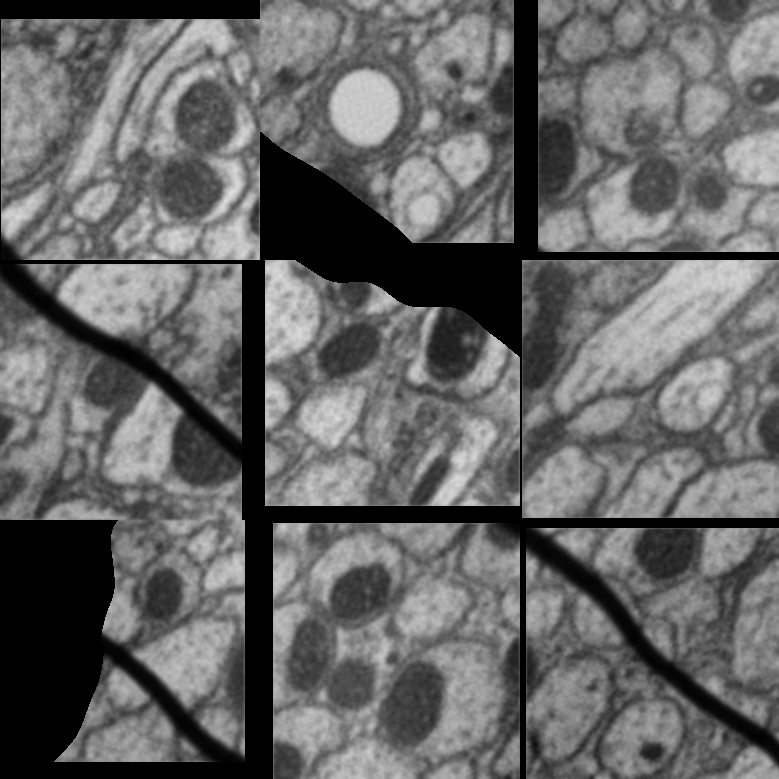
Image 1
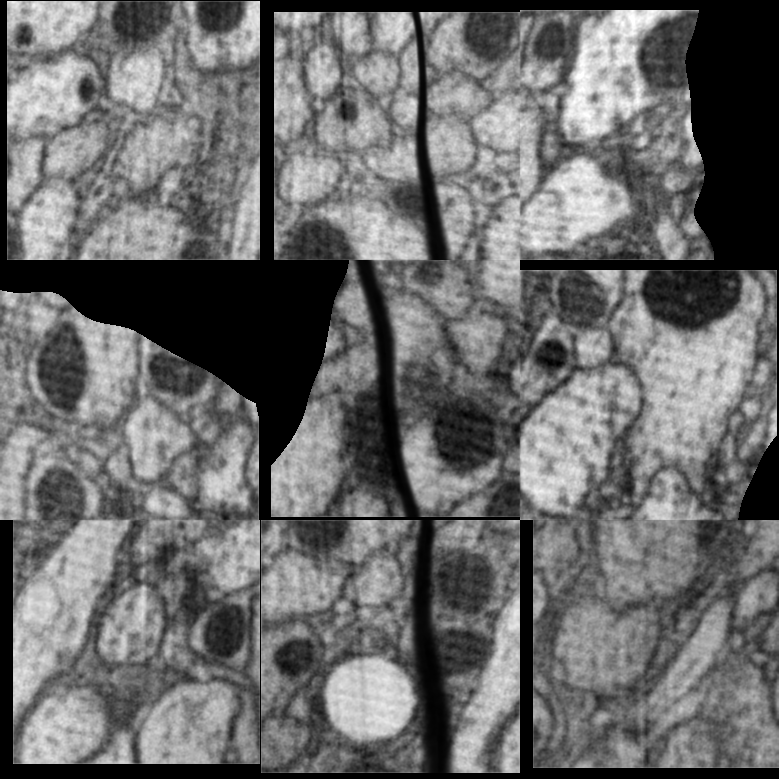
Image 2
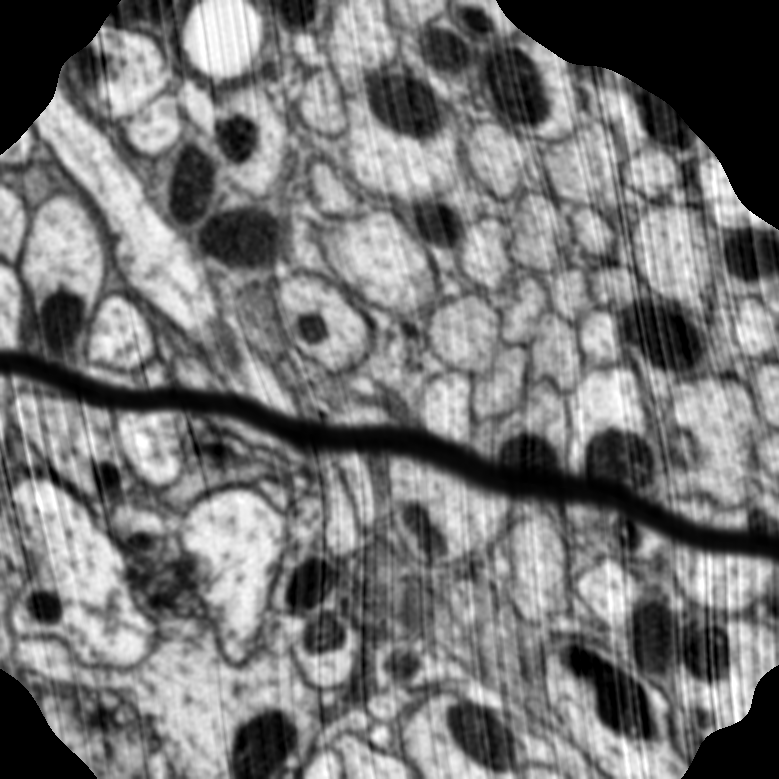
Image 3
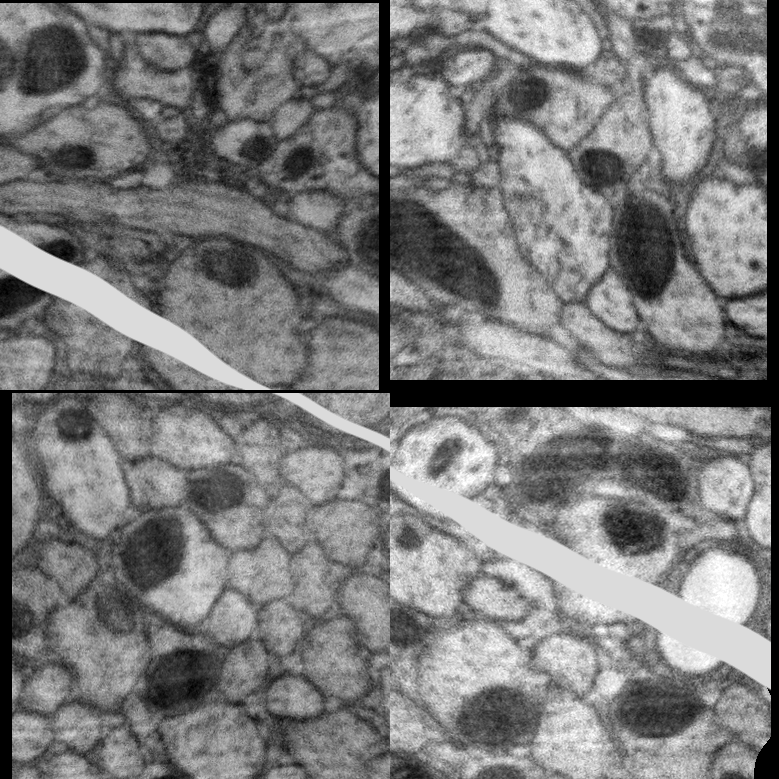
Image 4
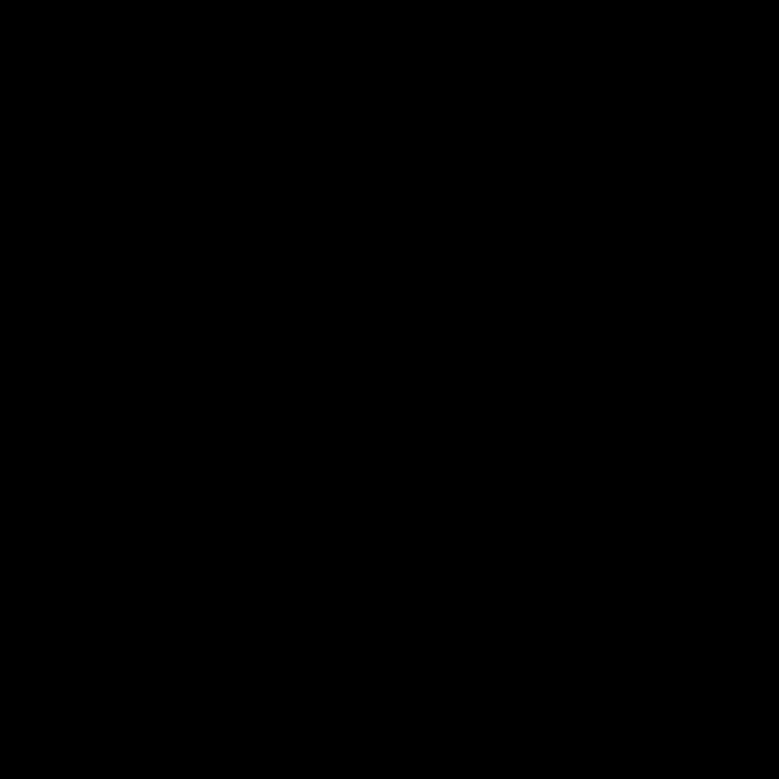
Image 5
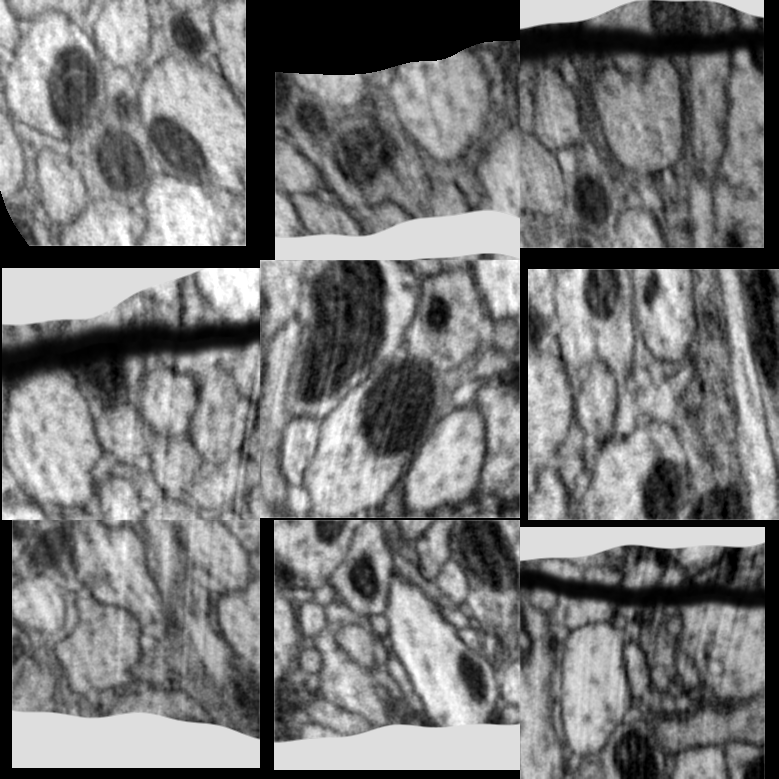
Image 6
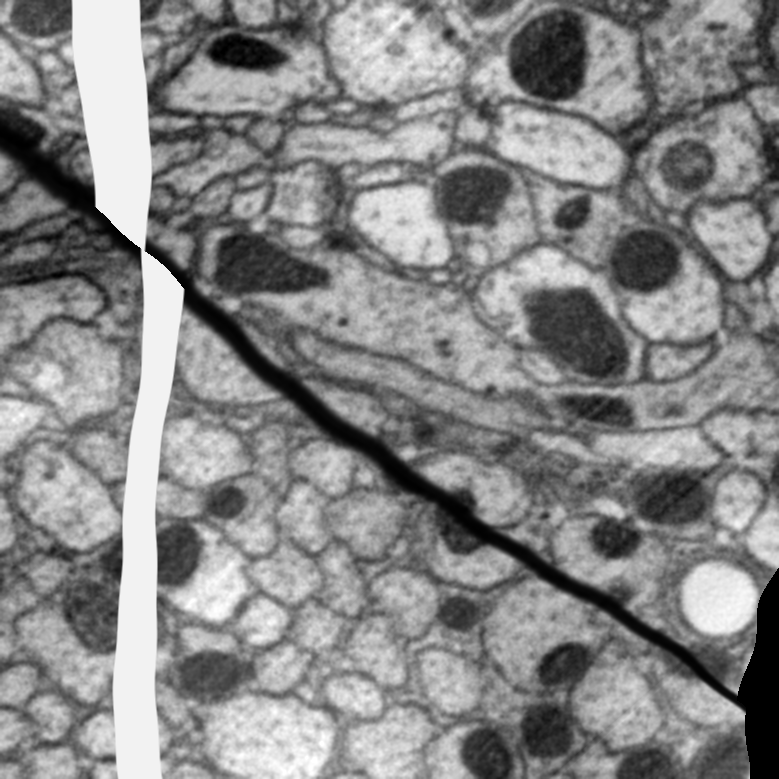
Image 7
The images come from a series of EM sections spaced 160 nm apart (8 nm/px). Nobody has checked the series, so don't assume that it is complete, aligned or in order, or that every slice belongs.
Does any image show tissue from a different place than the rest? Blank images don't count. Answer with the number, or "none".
none

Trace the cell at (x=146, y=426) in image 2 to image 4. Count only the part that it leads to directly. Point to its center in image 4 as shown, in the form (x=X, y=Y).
(x=134, y=79)

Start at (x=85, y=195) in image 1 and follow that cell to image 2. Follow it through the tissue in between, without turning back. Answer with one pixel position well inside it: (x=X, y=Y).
(x=760, y=594)

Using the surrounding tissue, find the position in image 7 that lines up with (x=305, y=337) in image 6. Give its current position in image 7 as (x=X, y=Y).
(x=561, y=354)

